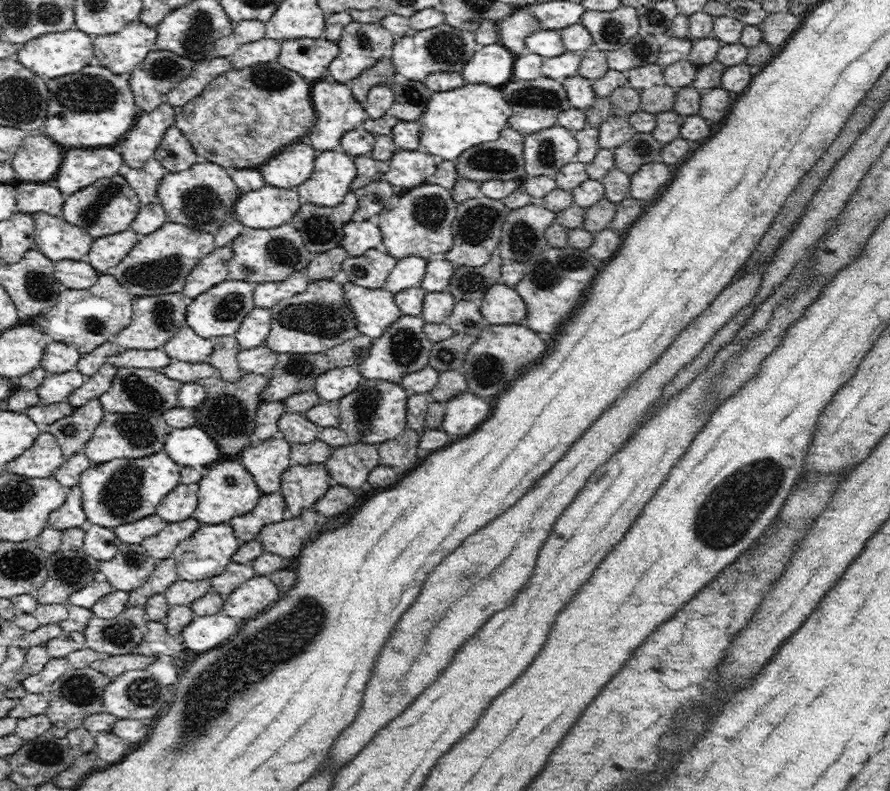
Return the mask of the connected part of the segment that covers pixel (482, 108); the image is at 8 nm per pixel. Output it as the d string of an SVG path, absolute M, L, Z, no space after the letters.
M464 83L448 92L432 93L426 112L420 119L419 144L438 161L454 161L468 148L495 141L499 134L508 126L508 118L512 116L512 108L504 102L502 92L497 87Z

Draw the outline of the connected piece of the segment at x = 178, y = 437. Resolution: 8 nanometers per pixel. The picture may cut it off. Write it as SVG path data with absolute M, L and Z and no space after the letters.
M198 425L173 428L163 449L179 466L205 471L223 456L218 444Z

